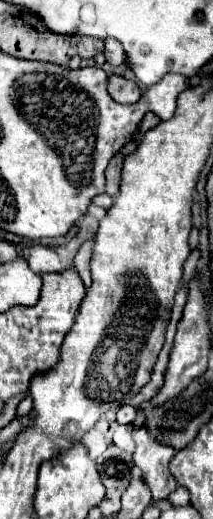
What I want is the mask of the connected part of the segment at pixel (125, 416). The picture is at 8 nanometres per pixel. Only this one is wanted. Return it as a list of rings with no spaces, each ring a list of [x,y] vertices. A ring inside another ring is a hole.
[[[122,405],[122,407],[118,409],[116,421],[118,421],[118,423],[124,423],[124,425],[130,425],[130,423],[134,423],[134,417],[136,417],[136,409],[134,409],[132,405]]]

